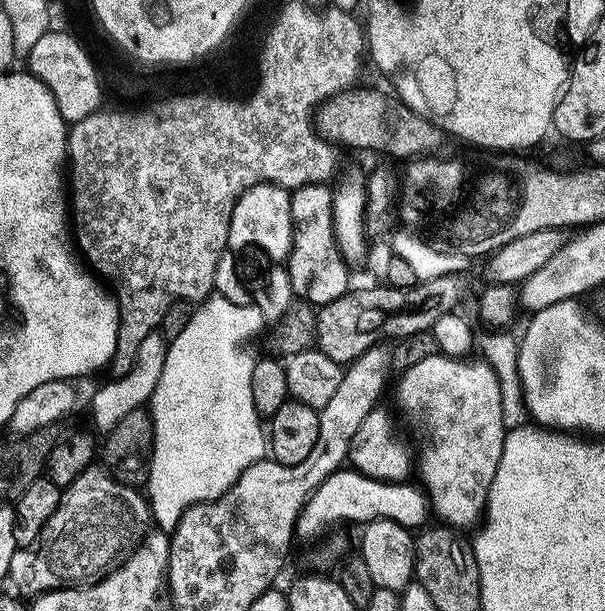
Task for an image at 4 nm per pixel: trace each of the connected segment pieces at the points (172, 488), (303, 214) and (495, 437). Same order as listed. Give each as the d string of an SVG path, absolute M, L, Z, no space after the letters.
M216 294L193 312L196 313L192 321L168 345L166 370L162 370L162 382L158 382L158 390L152 395L150 405L156 445L152 451L152 471L148 474L146 496L155 527L169 534L175 532L182 518L194 506L221 500L250 466L265 459L270 452L265 421L254 406L252 379L258 356L247 352L259 338L260 331L261 336L265 331L265 309L227 301Z
M308 184L292 192L292 221L294 222L294 246L292 256L286 261L291 295L297 301L311 304L317 309L330 302L338 302L349 292L352 280L350 266L344 261L338 246L334 226L333 189L328 184Z
M438 355L418 362L418 366L403 373L400 386L400 404L408 411L421 434L428 441L418 452L418 478L423 484L460 484L460 480L494 480L502 462L502 450L509 428L504 425L502 386L495 370L480 358L455 360L452 356Z

